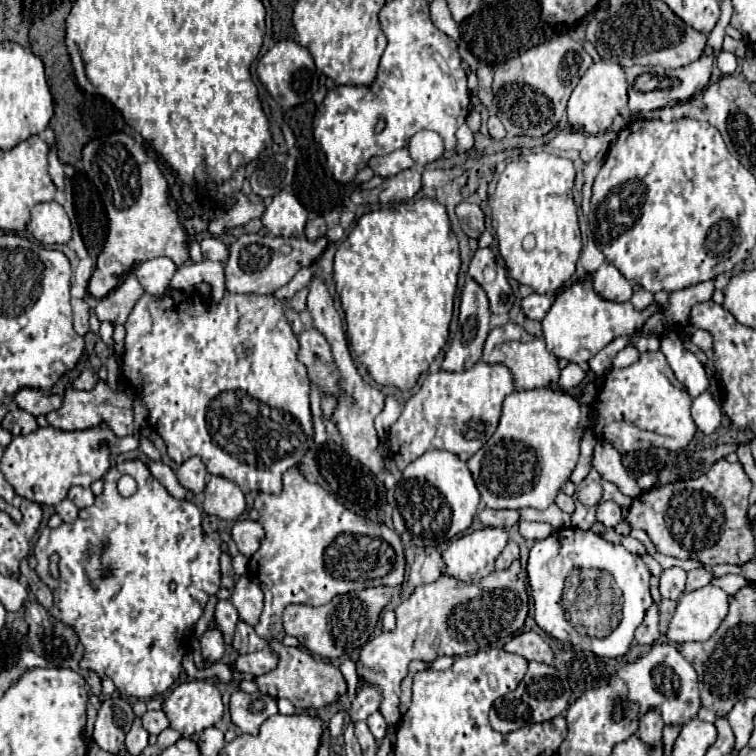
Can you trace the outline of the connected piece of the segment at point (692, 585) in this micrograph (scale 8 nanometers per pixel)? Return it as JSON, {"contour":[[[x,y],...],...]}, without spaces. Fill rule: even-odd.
{"contour":[[[699,567],[699,569],[693,569],[687,573],[687,587],[685,587],[685,593],[689,591],[695,591],[695,589],[701,589],[703,585],[709,585],[709,581],[713,579],[711,571],[707,567]]]}

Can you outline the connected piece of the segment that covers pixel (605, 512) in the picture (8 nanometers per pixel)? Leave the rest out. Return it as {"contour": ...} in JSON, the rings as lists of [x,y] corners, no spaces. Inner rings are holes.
{"contour":[[[601,501],[597,505],[597,521],[601,521],[605,527],[615,527],[623,519],[621,507],[613,501]]]}

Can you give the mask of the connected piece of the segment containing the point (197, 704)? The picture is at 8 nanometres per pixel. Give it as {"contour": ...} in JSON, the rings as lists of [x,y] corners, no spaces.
{"contour":[[[187,681],[177,685],[163,703],[163,711],[175,731],[183,737],[213,727],[223,717],[221,693],[205,681]]]}

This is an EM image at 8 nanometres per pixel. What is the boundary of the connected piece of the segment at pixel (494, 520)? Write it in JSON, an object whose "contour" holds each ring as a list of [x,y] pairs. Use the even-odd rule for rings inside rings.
{"contour":[[[483,509],[479,513],[479,519],[487,527],[503,527],[503,529],[509,529],[509,527],[513,527],[513,525],[519,523],[519,511],[507,511],[507,509],[493,511],[493,509]]]}

